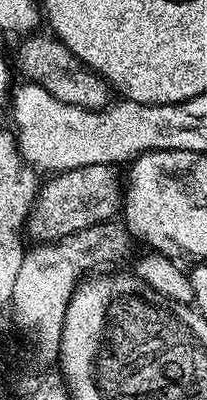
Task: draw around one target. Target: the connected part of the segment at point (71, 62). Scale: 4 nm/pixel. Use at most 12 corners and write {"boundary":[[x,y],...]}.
{"boundary":[[30,34],[16,64],[27,81],[82,110],[111,103],[106,79],[61,41]]}

